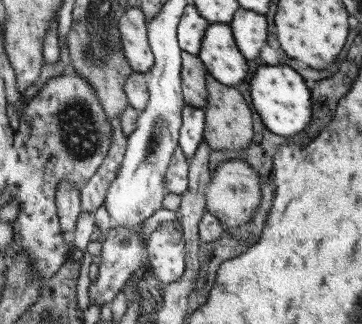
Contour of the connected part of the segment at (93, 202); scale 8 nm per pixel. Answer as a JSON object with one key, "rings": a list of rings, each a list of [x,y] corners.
{"rings":[[[120,117],[113,119],[111,123],[113,136],[111,136],[111,145],[105,160],[79,191],[81,192],[79,195],[81,196],[81,211],[95,212],[103,205],[107,191],[121,168],[123,155],[127,149],[127,136],[122,131]]]}

